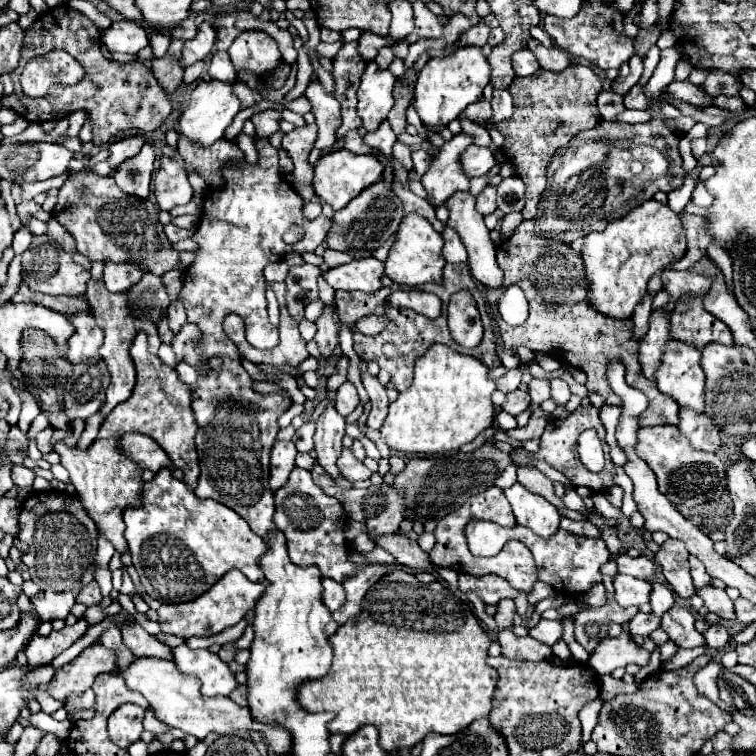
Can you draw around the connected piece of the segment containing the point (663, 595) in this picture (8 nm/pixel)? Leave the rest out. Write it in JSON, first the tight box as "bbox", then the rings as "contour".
{"bbox":[651,582,675,618],"contour":[[[655,582],[653,584],[653,592],[651,592],[651,608],[653,608],[653,614],[661,618],[663,612],[669,612],[673,604],[675,604],[675,600],[673,600],[671,588],[667,584]]]}

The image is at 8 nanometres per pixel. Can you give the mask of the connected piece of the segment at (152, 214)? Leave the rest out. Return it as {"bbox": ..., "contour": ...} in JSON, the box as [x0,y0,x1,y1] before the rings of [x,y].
{"bbox":[53,170,179,276],"contour":[[[89,170],[71,174],[71,178],[59,190],[59,202],[53,210],[53,216],[59,218],[59,222],[67,230],[71,230],[71,236],[77,240],[77,250],[83,256],[87,256],[91,262],[101,262],[101,264],[105,264],[105,262],[115,262],[115,264],[129,262],[129,264],[139,266],[141,270],[163,276],[165,272],[175,270],[179,266],[179,252],[173,250],[173,244],[165,236],[157,214],[159,214],[159,210],[151,200],[127,196],[127,194],[123,194],[123,190],[119,190],[119,186],[115,184],[115,180],[111,176],[101,178]]]}

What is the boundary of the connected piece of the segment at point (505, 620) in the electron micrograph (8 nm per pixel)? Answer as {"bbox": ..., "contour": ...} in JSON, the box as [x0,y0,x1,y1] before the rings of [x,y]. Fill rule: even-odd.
{"bbox":[493,600,515,628],"contour":[[[503,600],[497,604],[497,612],[493,618],[499,628],[509,628],[509,626],[513,626],[513,614],[515,614],[515,602]]]}

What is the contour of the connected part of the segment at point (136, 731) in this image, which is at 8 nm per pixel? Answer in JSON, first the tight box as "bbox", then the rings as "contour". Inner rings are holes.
{"bbox":[109,704,145,748],"contour":[[[123,704],[109,716],[109,738],[121,748],[129,748],[143,732],[145,710],[135,704]]]}

